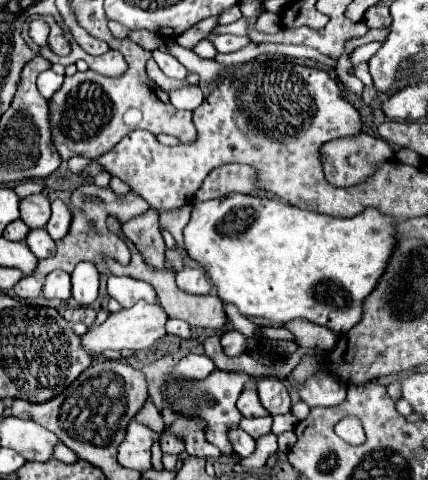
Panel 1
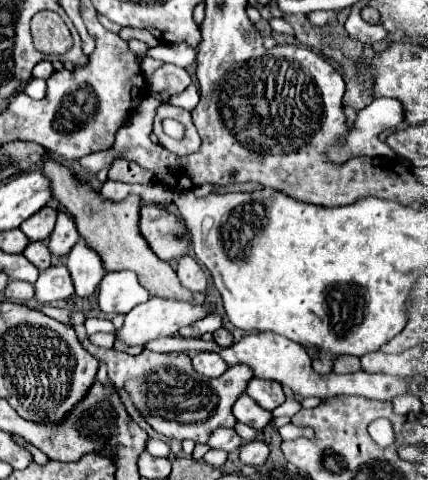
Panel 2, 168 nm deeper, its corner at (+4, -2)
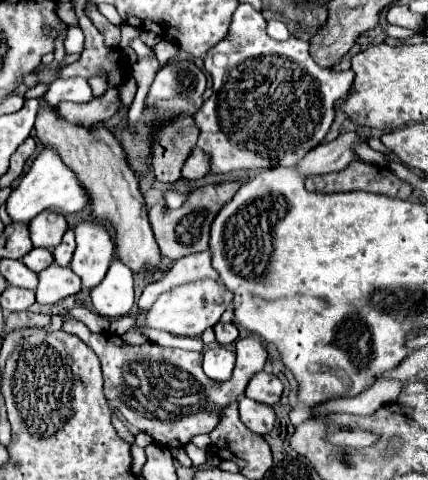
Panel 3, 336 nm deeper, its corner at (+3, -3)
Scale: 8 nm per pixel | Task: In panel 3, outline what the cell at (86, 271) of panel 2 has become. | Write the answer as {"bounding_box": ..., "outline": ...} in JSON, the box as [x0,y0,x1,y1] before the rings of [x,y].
{"bounding_box":[70,221,114,289],"outline":[[[86,221],[74,227],[76,251],[70,269],[82,279],[84,289],[94,289],[114,259],[114,243],[102,223]]]}

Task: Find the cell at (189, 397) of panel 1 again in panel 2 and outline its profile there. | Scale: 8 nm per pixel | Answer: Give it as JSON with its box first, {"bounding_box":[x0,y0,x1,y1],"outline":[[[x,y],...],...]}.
{"bounding_box":[81,336,253,442],"outline":[[[85,336],[81,340],[83,348],[91,352],[99,362],[107,366],[109,378],[117,388],[123,388],[147,424],[167,438],[173,440],[193,440],[207,442],[215,428],[233,428],[237,424],[231,406],[245,392],[247,382],[253,378],[249,366],[231,366],[223,378],[203,378],[193,370],[191,358],[185,352],[169,352],[157,354],[151,350],[143,350],[139,356],[129,356],[115,348],[103,350],[93,346]]]}

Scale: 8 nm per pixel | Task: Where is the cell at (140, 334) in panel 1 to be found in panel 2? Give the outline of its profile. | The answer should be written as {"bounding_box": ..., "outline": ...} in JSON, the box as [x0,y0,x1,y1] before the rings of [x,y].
{"bounding_box":[117,296,211,346],"outline":[[[151,296],[147,302],[135,306],[125,316],[125,326],[117,330],[117,338],[123,340],[127,346],[143,346],[149,340],[161,338],[161,336],[175,336],[183,326],[191,326],[197,320],[203,320],[207,314],[211,314],[211,306],[207,308],[207,300],[203,304],[191,304],[183,300],[171,300],[171,298],[159,298]]]}

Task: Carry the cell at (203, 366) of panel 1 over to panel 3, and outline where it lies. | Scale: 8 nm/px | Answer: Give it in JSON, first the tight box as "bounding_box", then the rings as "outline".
{"bounding_box":[204,347,234,381],"outline":[[[210,347],[204,351],[204,373],[214,381],[226,381],[234,369],[234,353],[224,347]]]}

